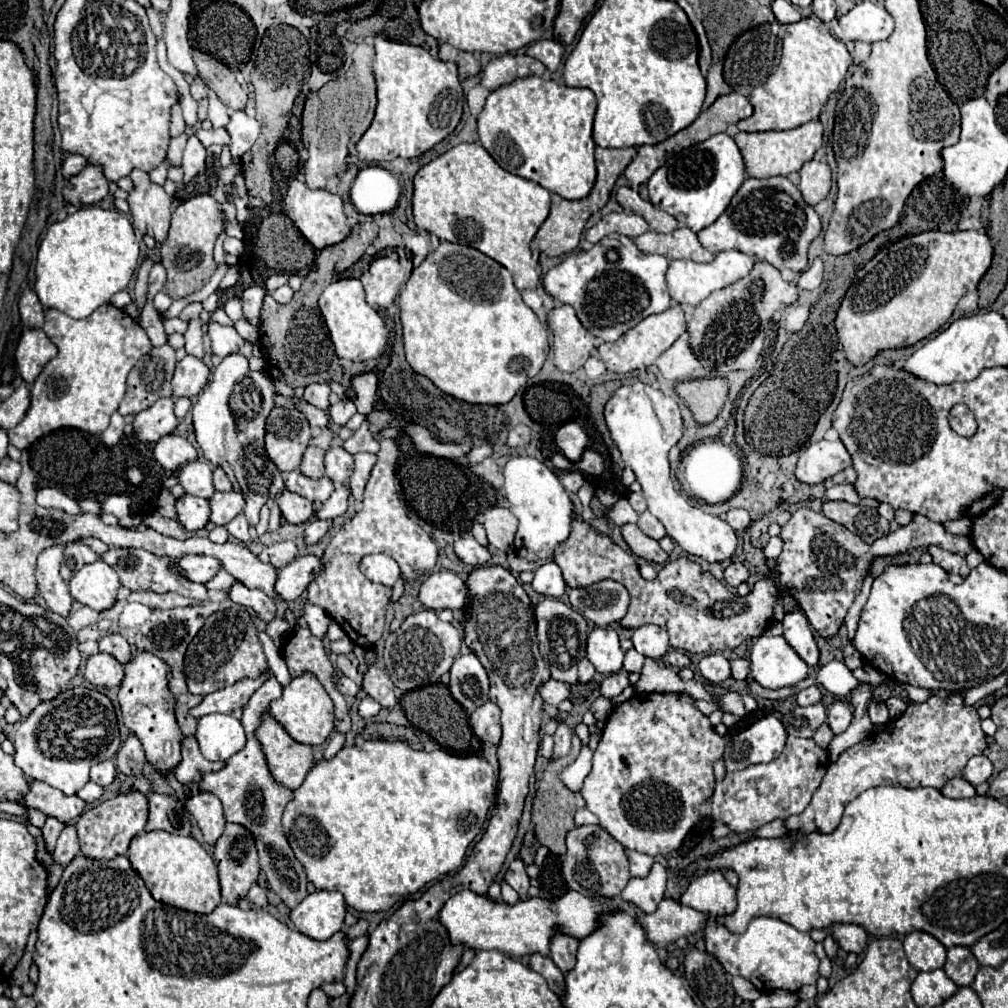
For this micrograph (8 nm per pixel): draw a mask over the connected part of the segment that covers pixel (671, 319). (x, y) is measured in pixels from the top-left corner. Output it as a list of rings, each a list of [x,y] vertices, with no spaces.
[[[674,304],[672,308],[668,308],[666,312],[660,314],[652,314],[648,318],[644,318],[640,324],[636,324],[634,328],[630,328],[626,334],[622,334],[616,342],[604,342],[598,346],[598,356],[604,360],[606,368],[610,372],[616,374],[626,374],[638,368],[648,368],[656,362],[656,358],[668,350],[676,338],[686,330],[686,320],[684,320],[684,312],[678,304]]]

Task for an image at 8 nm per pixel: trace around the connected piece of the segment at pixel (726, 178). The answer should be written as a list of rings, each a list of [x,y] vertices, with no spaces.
[[[714,134],[712,138],[692,144],[682,152],[670,156],[664,166],[660,166],[650,182],[650,202],[668,214],[672,214],[680,226],[690,226],[698,232],[710,226],[730,204],[736,190],[746,180],[746,168],[742,154],[728,134]]]

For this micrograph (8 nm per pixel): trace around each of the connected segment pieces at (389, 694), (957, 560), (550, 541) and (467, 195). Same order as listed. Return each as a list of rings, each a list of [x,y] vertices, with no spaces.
[[[370,666],[370,670],[364,674],[362,680],[362,688],[366,690],[368,696],[372,696],[374,700],[378,700],[384,708],[392,708],[398,704],[396,692],[394,692],[394,682],[388,678],[388,674],[378,668],[378,666]]]
[[[930,546],[928,552],[932,556],[932,562],[938,564],[938,566],[942,566],[946,572],[960,574],[962,578],[966,578],[970,574],[970,568],[968,568],[968,564],[966,564],[966,560],[962,556],[952,554],[952,552],[948,552],[944,548],[938,548],[938,546]]]
[[[514,456],[506,462],[504,466],[504,492],[506,498],[510,502],[510,512],[520,520],[518,532],[516,532],[516,554],[528,562],[538,562],[538,560],[546,560],[554,554],[554,548],[560,546],[572,530],[572,520],[574,520],[574,502],[570,500],[568,492],[564,490],[564,486],[560,484],[558,476],[540,460],[530,458],[530,456]]]
[[[458,144],[428,162],[414,176],[414,222],[440,240],[480,250],[514,276],[518,290],[536,288],[542,270],[532,264],[530,240],[550,212],[550,192],[500,168],[480,144]]]

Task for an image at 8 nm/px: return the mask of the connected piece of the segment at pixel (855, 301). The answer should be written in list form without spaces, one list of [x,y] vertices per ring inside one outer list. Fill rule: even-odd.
[[[920,232],[884,246],[864,264],[850,284],[834,326],[852,366],[864,366],[888,348],[912,346],[942,328],[968,284],[978,284],[992,262],[992,244],[984,232]]]

